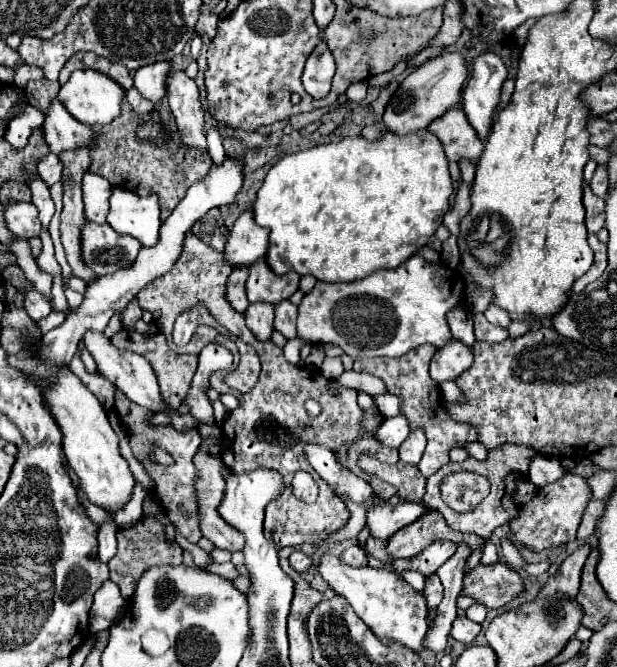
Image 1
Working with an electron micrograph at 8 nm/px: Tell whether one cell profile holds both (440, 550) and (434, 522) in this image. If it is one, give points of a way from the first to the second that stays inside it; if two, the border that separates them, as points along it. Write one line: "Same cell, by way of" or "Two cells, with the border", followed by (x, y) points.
Two cells, with the border (391, 562), (397, 559), (409, 560), (412, 558), (417, 558), (426, 547), (430, 546), (430, 544), (436, 541), (450, 541), (458, 545)

